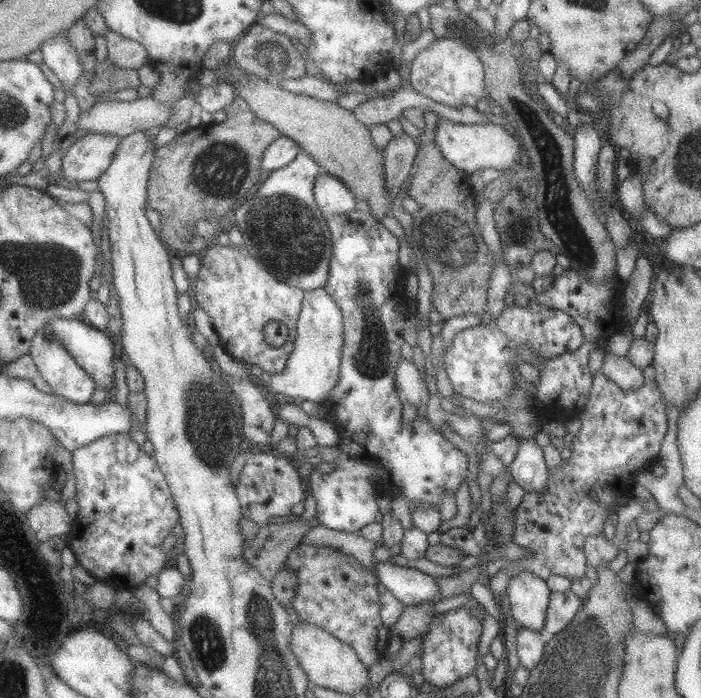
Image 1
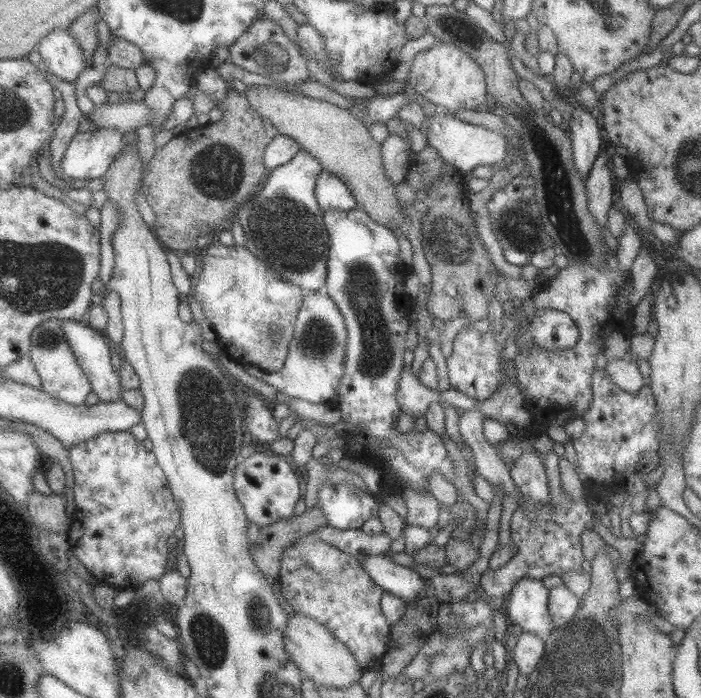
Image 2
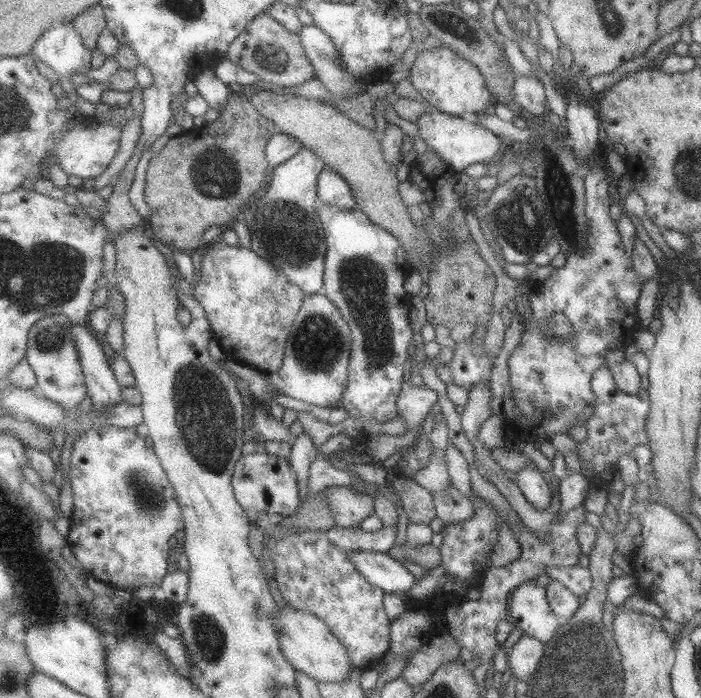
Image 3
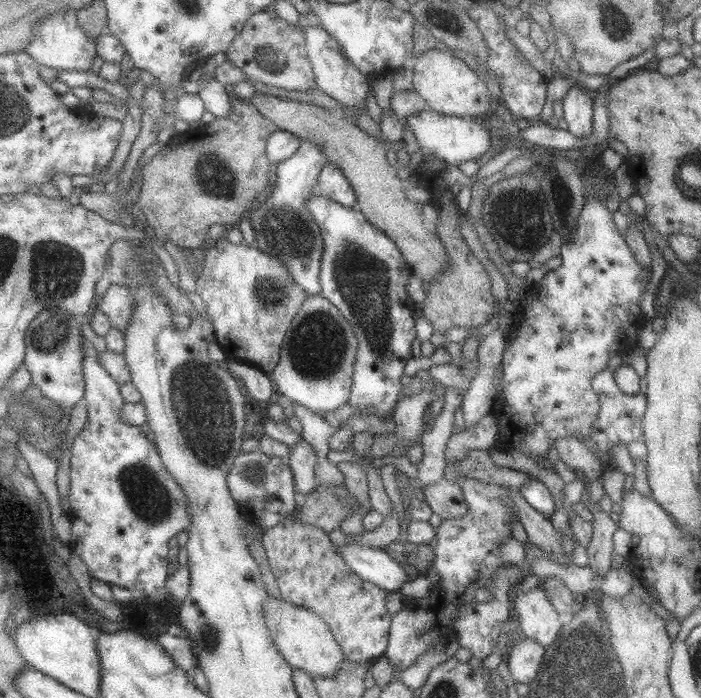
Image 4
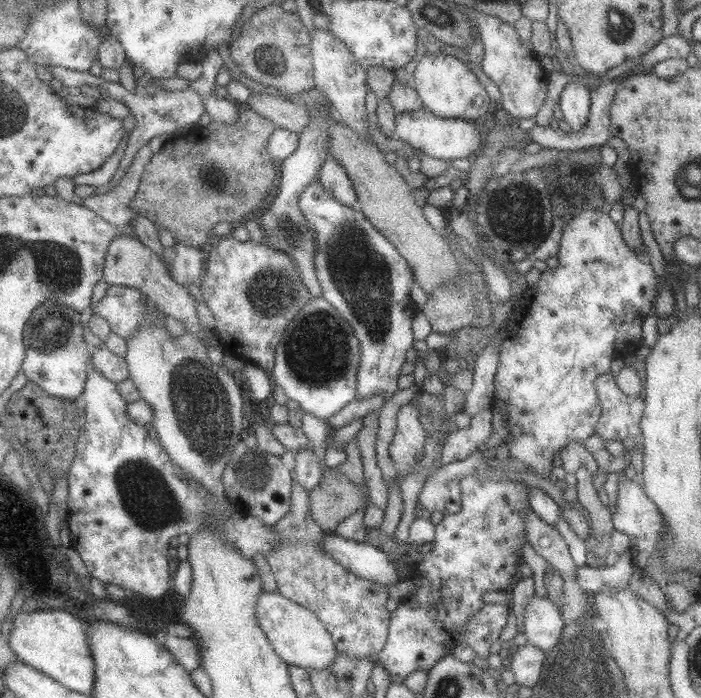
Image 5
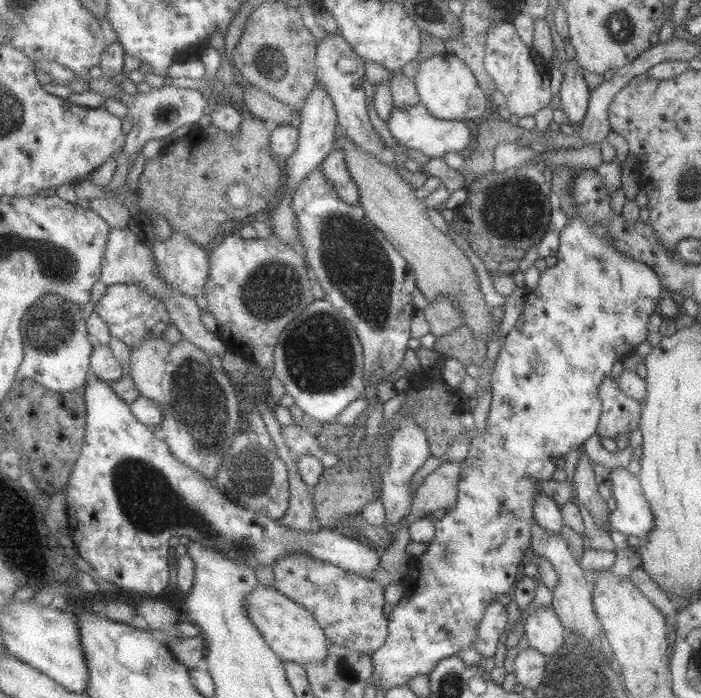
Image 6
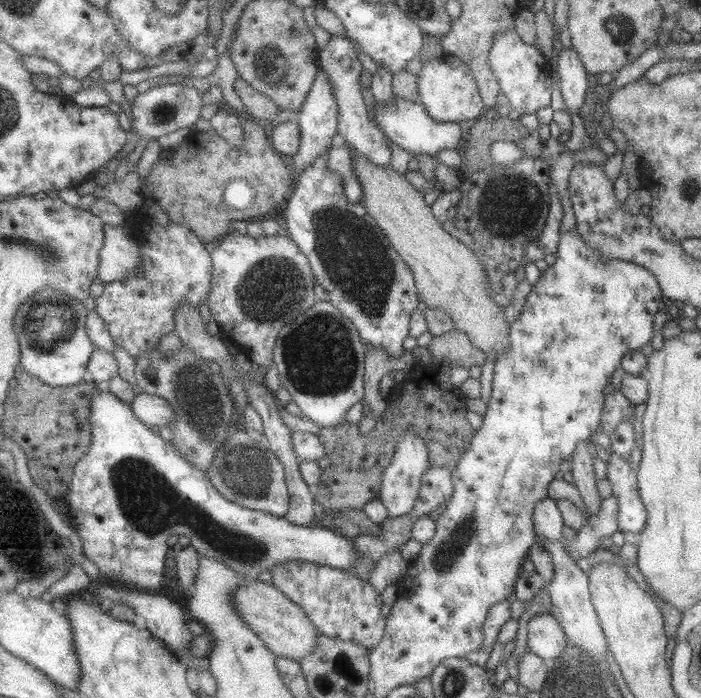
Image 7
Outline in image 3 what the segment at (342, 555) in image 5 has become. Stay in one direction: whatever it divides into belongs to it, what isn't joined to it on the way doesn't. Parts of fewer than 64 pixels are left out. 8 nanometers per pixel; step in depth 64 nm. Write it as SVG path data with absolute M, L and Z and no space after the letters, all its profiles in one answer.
M363 550L350 554L351 561L357 565L359 573L363 574L367 582L389 594L400 594L409 599L409 588L416 583L417 578L408 565L395 561L386 553Z

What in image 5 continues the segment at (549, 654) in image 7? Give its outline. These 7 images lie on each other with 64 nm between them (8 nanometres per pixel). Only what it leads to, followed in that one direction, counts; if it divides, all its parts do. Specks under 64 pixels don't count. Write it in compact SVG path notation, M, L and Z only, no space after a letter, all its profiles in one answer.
M533 595L523 607L523 634L527 643L547 652L557 643L564 627L561 613L548 597Z

